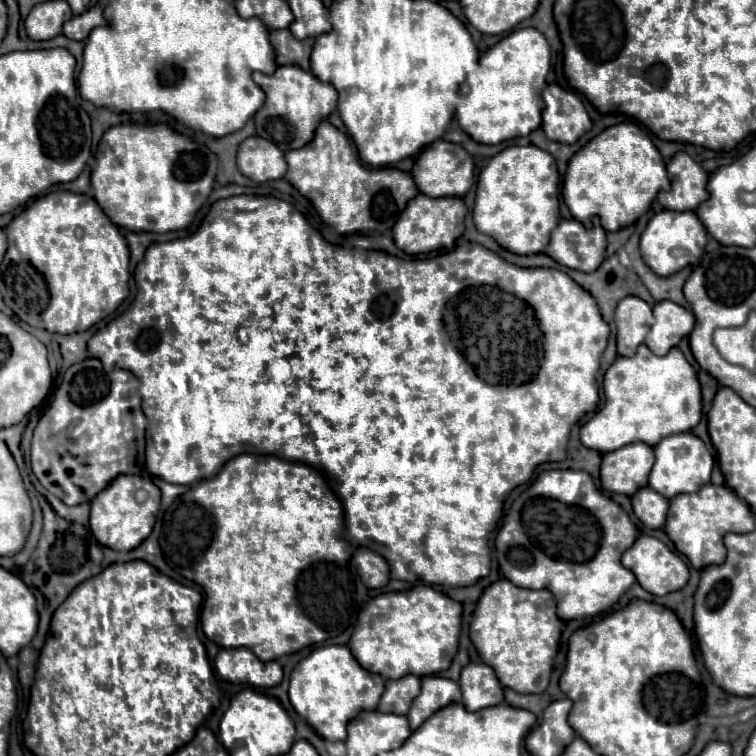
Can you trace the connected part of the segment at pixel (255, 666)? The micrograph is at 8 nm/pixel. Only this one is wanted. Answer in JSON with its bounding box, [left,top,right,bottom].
[215,647,283,687]

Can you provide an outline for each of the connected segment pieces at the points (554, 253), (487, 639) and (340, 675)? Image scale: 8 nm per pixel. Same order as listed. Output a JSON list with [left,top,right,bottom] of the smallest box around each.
[[545,219,605,273],[471,579,563,693],[289,645,385,741]]

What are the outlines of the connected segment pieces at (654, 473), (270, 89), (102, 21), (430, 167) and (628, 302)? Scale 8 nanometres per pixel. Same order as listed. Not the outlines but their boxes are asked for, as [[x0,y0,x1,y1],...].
[[649,433,713,499],[253,65,337,151],[63,3,107,41],[411,139,475,197],[615,297,653,355]]

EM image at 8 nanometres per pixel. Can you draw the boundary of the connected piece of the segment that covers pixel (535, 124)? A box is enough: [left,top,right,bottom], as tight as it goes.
[451,27,551,145]

